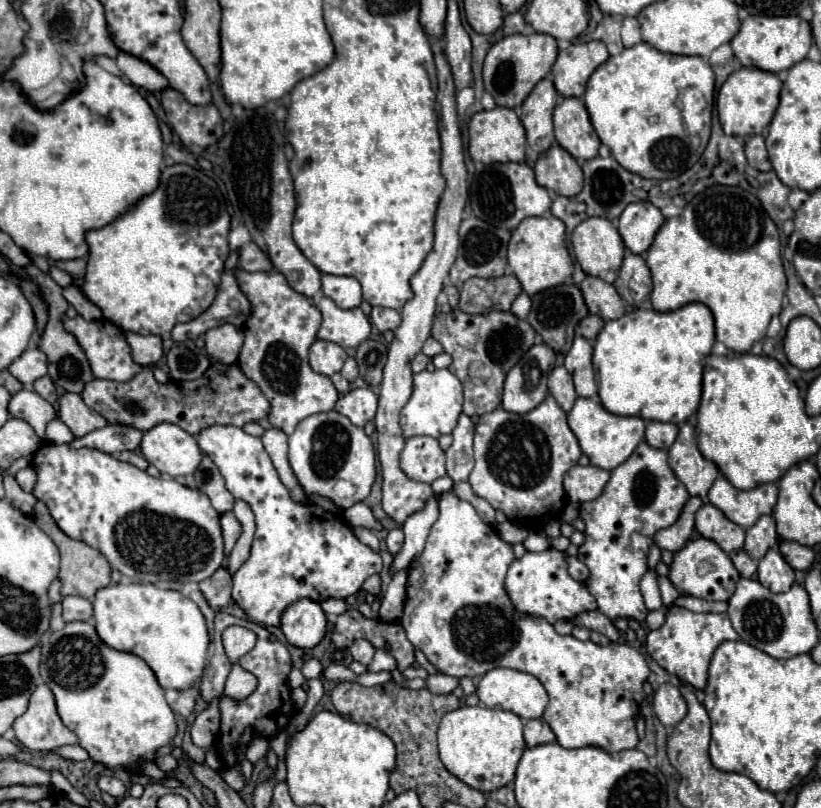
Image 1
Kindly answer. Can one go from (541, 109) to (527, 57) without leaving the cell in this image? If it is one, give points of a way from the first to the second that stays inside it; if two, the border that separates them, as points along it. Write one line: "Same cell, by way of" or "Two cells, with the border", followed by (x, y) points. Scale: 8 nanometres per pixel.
Two cells, with the border (518, 110), (526, 96), (533, 90), (533, 87), (542, 78), (550, 76)

